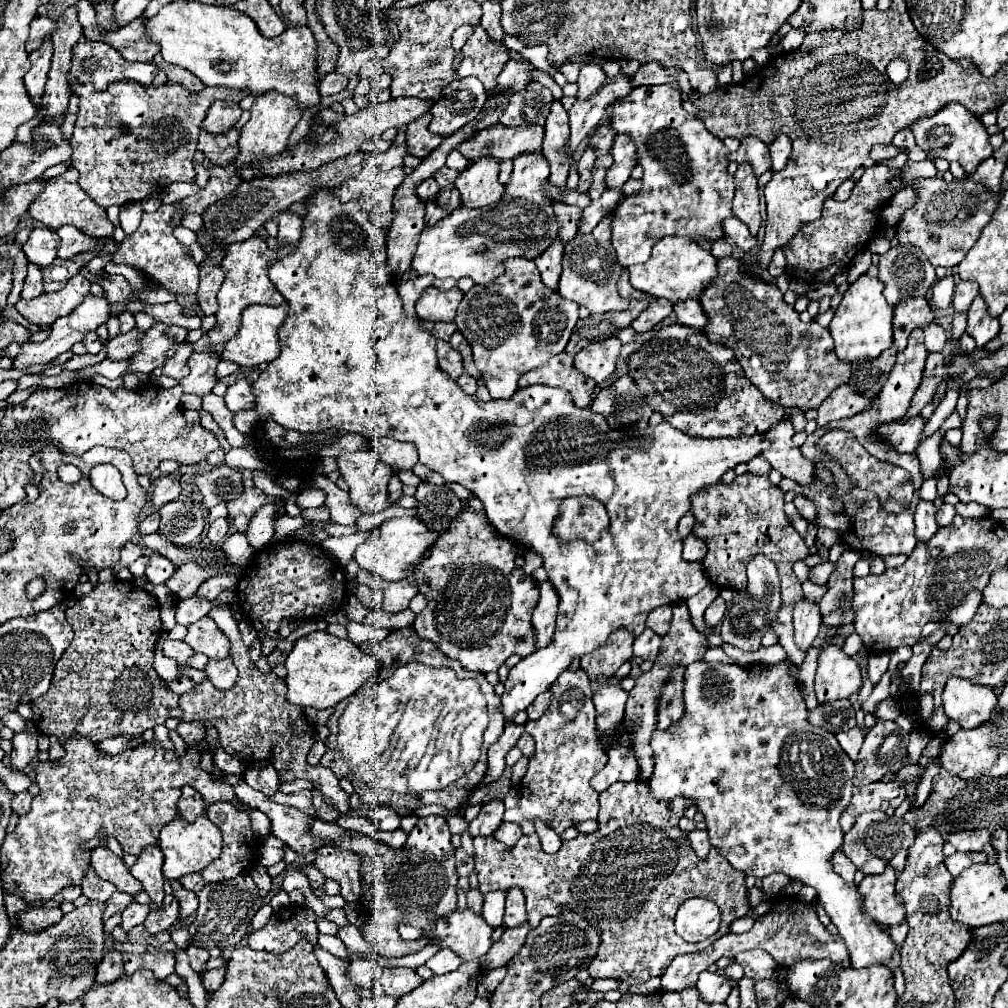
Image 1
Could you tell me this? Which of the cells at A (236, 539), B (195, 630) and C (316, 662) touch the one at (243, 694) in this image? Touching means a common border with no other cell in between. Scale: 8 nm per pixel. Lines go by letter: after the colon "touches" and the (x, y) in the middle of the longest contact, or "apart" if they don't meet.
A: apart
B: touches (221, 632)
C: touches (287, 699)

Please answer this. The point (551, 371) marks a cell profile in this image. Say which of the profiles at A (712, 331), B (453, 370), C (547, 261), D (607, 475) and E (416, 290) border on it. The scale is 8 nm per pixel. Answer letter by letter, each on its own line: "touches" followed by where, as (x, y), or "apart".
A: apart
B: apart
C: apart
D: touches (560, 389)
E: apart

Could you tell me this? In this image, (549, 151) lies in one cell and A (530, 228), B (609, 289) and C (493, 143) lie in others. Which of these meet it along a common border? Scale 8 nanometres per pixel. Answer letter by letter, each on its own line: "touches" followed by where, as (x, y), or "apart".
A: touches (548, 163)
B: apart
C: touches (543, 138)

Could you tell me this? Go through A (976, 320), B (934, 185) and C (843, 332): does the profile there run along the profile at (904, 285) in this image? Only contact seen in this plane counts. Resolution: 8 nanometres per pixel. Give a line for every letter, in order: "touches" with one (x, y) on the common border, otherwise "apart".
A: apart
B: touches (920, 251)
C: touches (883, 293)

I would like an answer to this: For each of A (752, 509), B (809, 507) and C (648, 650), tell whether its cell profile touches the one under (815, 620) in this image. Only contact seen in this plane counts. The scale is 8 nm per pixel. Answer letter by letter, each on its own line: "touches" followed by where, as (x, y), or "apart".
A: touches (793, 629)
B: apart
C: apart

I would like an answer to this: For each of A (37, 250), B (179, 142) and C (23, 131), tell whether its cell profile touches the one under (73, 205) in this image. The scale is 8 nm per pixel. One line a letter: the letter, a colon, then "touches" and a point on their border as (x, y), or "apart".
A: touches (50, 228)
B: touches (85, 190)
C: apart

